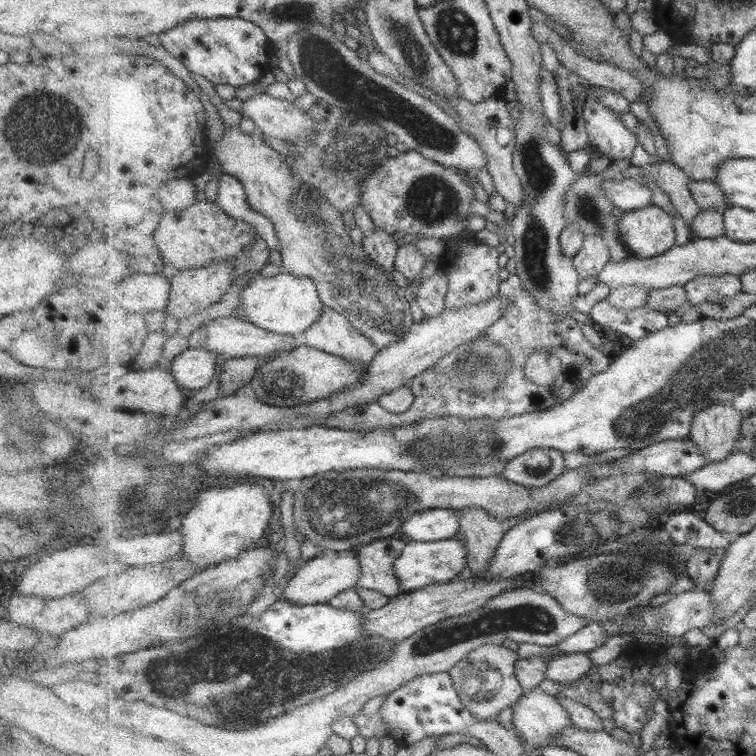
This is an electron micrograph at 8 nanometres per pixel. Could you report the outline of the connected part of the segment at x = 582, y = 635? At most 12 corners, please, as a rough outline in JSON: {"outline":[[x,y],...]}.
{"outline":[[590,622],[555,647],[557,655],[588,653],[607,640],[603,623]]}

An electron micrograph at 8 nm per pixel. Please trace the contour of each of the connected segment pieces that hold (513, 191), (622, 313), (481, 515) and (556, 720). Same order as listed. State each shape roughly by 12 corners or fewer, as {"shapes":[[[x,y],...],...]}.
{"shapes":[[[447,101],[488,154],[496,195],[519,208],[516,123],[507,102]],[[608,299],[589,314],[597,329],[643,340],[669,326],[649,305],[620,309]],[[484,508],[456,512],[477,578],[488,571],[507,533]],[[525,690],[512,710],[531,752],[574,725],[558,697]]]}

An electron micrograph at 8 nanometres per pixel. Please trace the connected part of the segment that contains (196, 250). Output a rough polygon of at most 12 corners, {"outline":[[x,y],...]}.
{"outline":[[201,199],[166,210],[154,237],[177,272],[269,263],[256,227]]}

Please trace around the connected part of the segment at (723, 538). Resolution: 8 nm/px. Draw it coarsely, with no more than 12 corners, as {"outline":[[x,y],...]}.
{"outline":[[672,512],[664,535],[676,544],[724,549],[740,536],[699,516]]}

